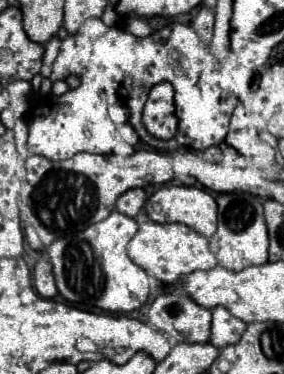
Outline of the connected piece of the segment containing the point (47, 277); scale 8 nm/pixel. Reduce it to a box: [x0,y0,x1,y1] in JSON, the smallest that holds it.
[33,258,57,298]

